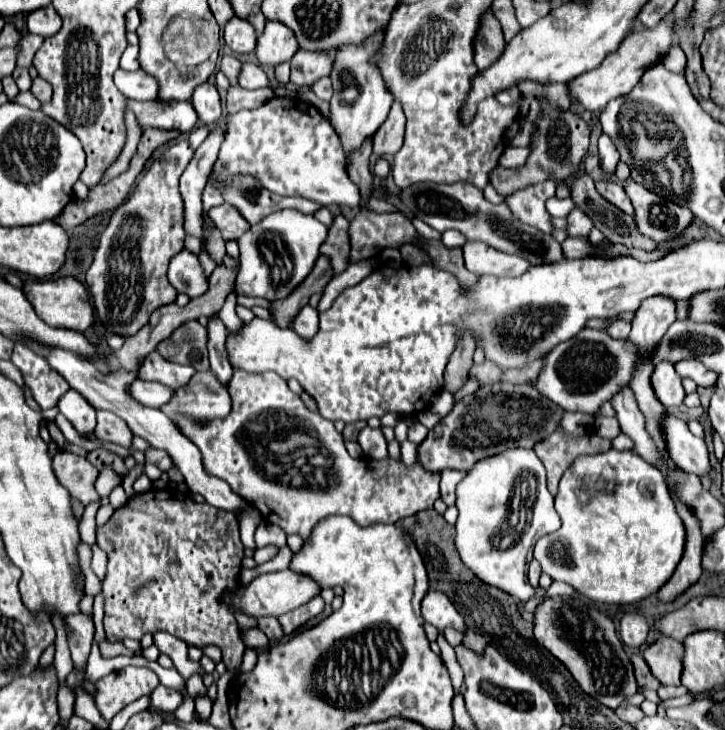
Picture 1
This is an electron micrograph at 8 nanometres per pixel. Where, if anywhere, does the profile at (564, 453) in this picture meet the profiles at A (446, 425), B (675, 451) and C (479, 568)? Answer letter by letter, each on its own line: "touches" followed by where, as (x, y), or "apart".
A: touches (547, 438)
B: apart
C: touches (545, 471)

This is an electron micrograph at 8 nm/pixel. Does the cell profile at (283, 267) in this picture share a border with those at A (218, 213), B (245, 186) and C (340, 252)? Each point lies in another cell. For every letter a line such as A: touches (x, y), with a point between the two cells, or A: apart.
A: touches (243, 232)
B: touches (282, 209)
C: touches (323, 241)

